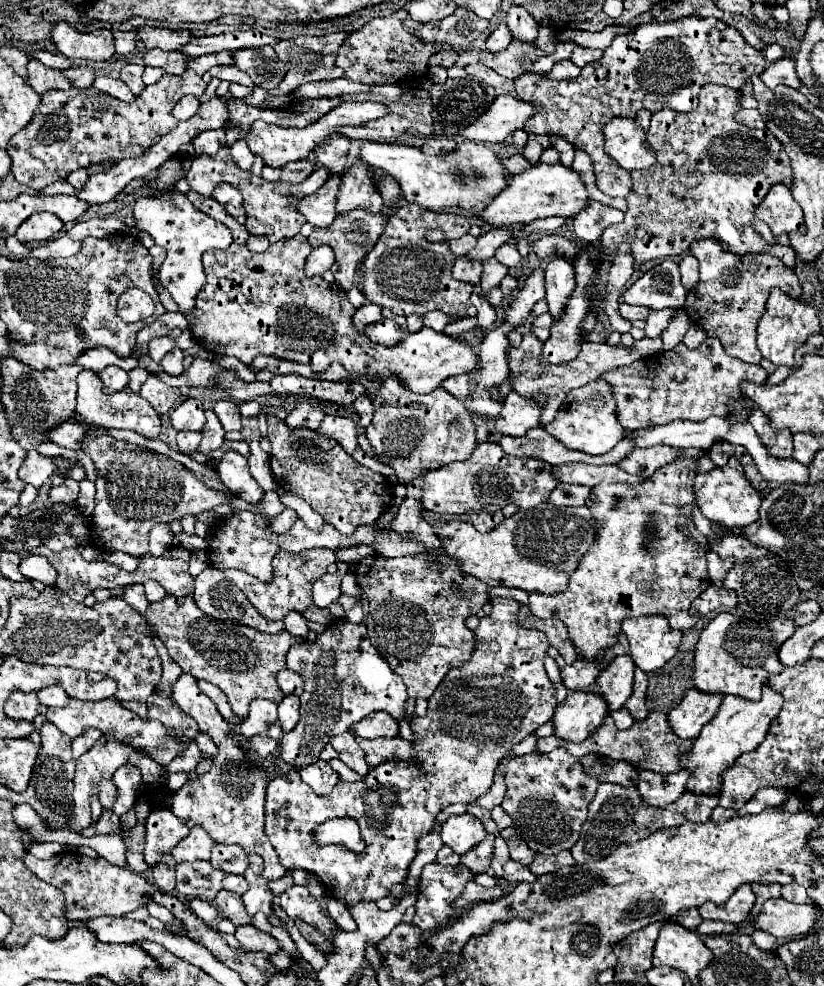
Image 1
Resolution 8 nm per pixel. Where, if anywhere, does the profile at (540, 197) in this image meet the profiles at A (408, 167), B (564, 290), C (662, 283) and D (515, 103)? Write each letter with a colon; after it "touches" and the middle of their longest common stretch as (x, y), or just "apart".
A: touches (497, 194)
B: apart
C: apart
D: apart

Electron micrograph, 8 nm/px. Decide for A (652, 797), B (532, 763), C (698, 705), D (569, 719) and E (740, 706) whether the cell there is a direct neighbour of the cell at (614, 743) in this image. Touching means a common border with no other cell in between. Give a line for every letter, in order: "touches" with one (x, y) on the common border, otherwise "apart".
A: touches (659, 773)
B: touches (558, 747)
C: touches (676, 733)
D: touches (587, 736)
E: touches (687, 754)

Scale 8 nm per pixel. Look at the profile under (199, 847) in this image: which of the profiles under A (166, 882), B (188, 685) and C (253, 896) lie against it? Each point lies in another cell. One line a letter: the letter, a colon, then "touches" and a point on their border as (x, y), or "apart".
A: touches (173, 857)
B: touches (205, 831)
C: apart

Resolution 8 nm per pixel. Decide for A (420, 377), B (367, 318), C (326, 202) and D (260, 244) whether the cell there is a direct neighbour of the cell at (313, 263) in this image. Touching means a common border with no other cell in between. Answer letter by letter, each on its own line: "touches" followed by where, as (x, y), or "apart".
A: touches (305, 264)
B: apart
C: apart
D: apart

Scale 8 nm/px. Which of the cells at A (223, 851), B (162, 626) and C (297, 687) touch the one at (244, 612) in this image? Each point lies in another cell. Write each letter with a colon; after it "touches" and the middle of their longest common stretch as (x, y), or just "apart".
A: apart
B: touches (232, 621)
C: apart

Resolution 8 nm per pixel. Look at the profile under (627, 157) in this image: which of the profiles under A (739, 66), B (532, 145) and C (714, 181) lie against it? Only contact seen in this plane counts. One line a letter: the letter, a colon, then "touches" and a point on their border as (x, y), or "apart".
A: touches (604, 142)
B: apart
C: touches (652, 150)

